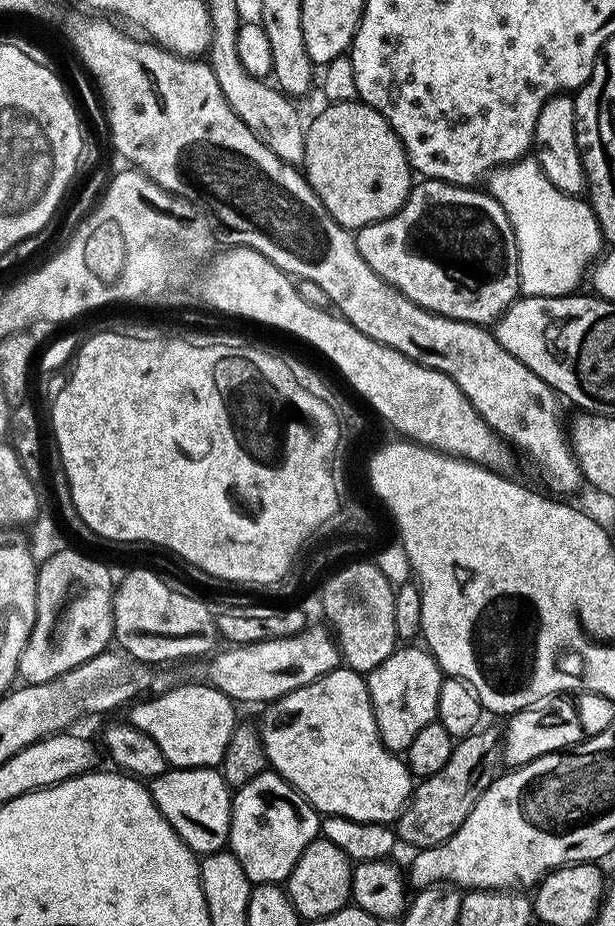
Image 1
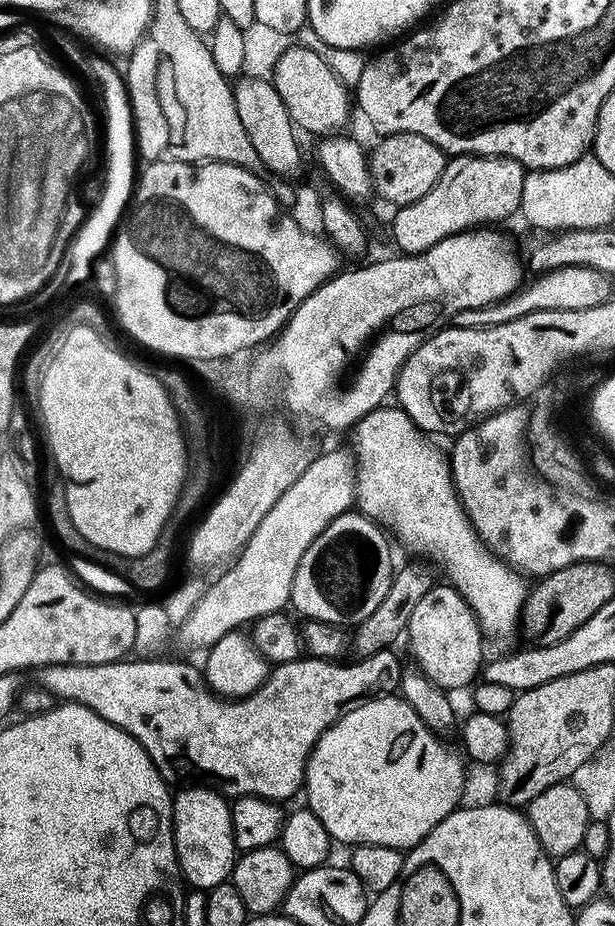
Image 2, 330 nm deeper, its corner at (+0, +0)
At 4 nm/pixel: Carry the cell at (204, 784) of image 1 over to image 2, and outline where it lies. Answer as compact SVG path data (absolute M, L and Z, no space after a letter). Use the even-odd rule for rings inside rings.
M184 786L172 798L172 837L176 840L176 860L180 863L180 875L193 889L207 890L225 883L231 877L236 864L238 849L232 829L232 810L229 801L215 788Z

